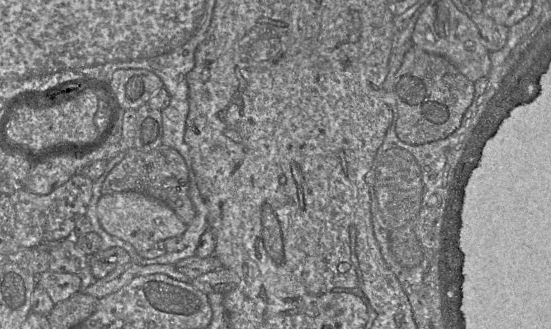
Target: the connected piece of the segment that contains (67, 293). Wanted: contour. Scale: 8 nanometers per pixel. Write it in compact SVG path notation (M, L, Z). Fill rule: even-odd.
M48 270L36 278L36 285L41 286L56 305L67 300L81 290L79 274L57 273Z

